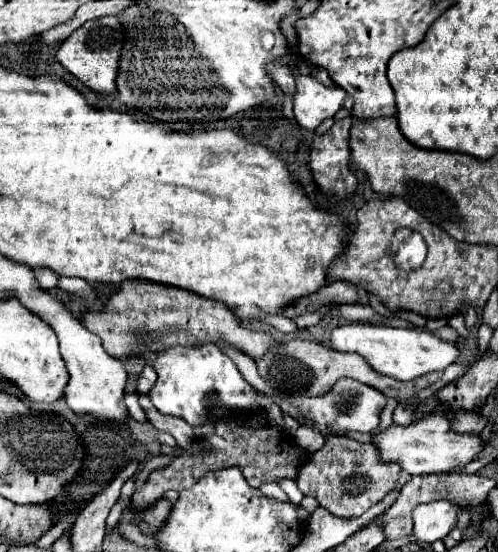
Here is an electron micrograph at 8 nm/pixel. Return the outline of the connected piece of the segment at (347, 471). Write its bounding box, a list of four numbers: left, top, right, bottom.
[297,437,401,517]

